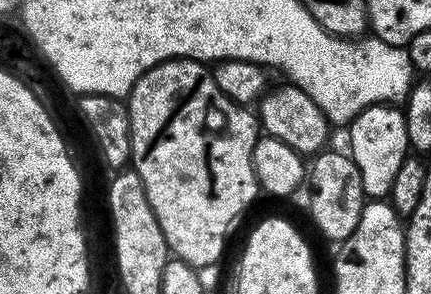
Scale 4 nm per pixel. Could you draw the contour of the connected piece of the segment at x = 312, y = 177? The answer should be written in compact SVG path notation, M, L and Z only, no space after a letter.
M320 151L312 160L308 169L308 187L313 193L310 209L313 221L319 231L328 239L341 243L355 233L356 225L362 217L366 196L359 168L347 152Z

